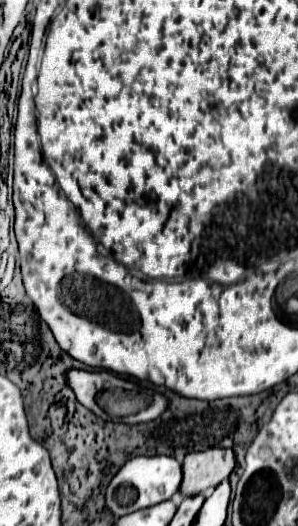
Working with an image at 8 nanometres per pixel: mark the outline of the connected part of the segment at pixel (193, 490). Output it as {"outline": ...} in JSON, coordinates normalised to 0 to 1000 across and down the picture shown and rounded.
{"outline":[[[705,852],[685,859],[638,859],[617,871],[617,913],[604,935],[617,943],[651,943],[671,935],[705,935],[758,913],[792,890],[792,863],[772,852]]]}

